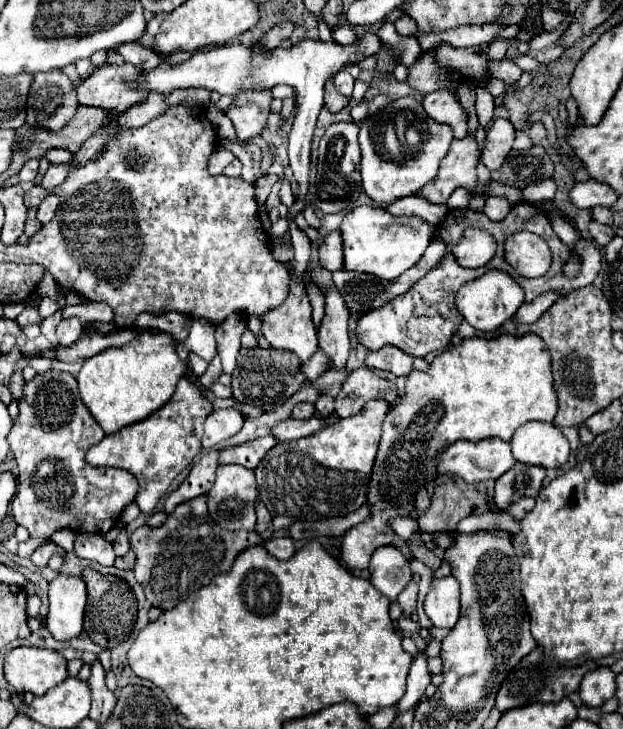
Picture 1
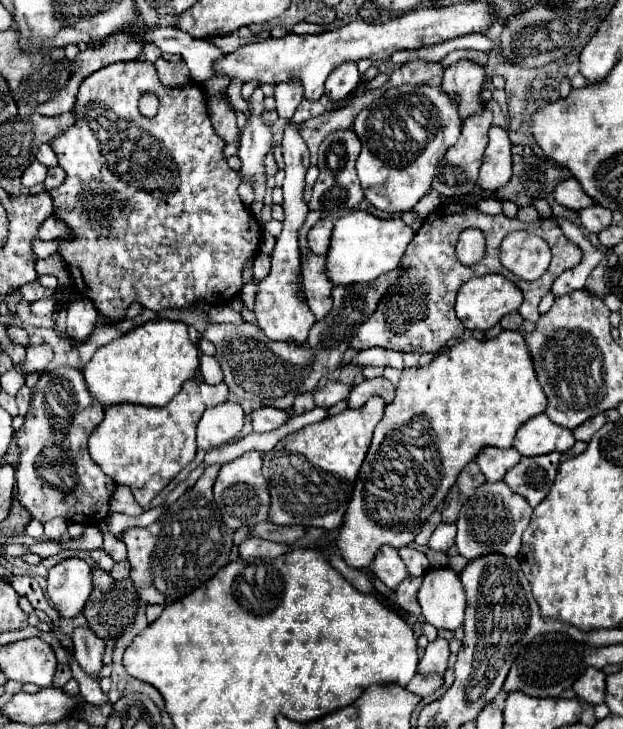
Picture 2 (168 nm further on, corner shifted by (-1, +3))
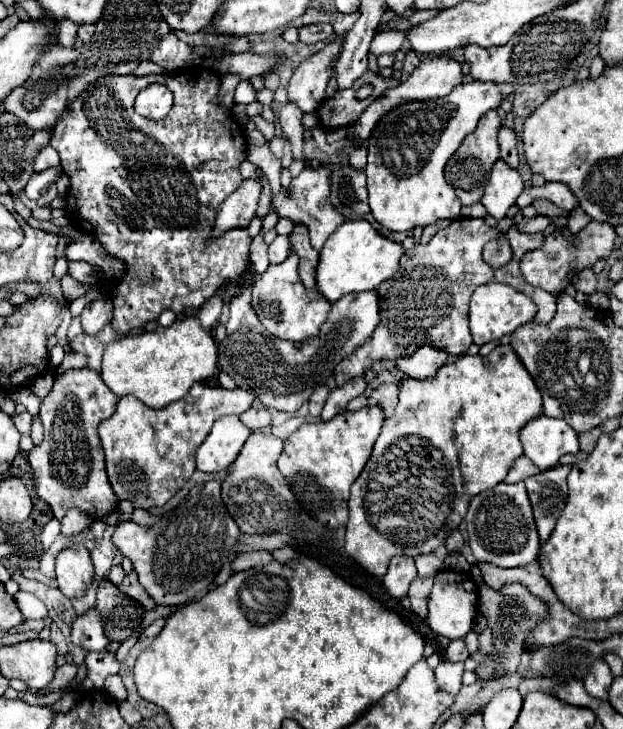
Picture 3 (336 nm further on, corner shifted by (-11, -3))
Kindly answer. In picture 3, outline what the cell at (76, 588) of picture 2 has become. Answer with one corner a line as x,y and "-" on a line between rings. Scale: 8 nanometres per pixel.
73,545
57,555
57,585
59,591
69,599
79,599
85,595
93,583
93,561
83,545

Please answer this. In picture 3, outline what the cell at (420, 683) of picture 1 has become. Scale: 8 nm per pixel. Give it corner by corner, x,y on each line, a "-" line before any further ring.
461,639
457,641
451,641
449,647
445,649
445,659
451,661
451,663
459,663
459,661
465,661
469,657
469,651
465,647
465,643

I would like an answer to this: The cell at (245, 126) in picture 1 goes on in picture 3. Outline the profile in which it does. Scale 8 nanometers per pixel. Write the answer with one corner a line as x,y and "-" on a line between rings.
263,175
245,179
241,187
221,203
215,221
215,235
221,235
231,227
247,227
257,211
261,189
263,189

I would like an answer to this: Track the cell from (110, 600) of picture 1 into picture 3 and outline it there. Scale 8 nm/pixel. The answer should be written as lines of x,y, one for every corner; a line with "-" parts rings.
109,579
99,581
95,609
101,617
107,639
119,643
133,637
145,617
145,609
129,595
123,595

